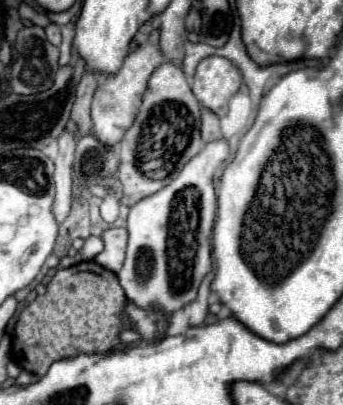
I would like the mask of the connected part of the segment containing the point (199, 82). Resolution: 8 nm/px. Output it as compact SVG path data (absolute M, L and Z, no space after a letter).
M212 55L200 61L192 81L192 93L202 107L224 117L228 113L228 99L240 89L240 85L242 75L238 69L224 57Z

